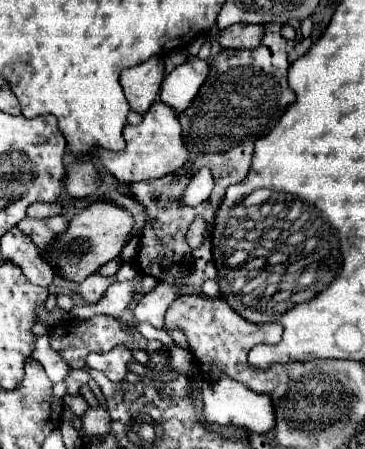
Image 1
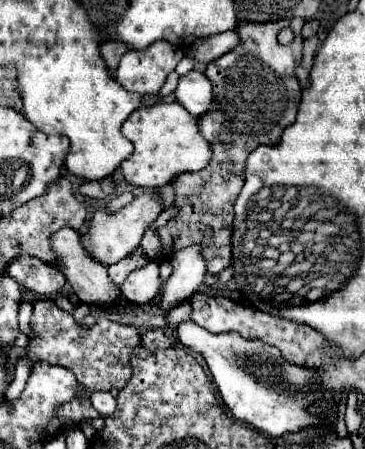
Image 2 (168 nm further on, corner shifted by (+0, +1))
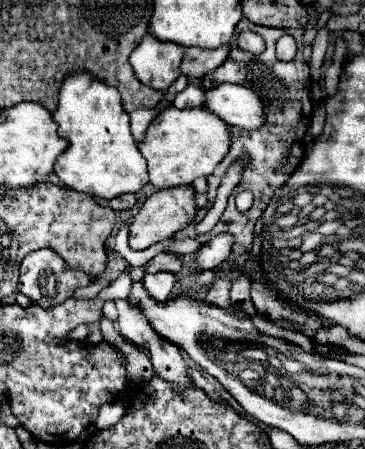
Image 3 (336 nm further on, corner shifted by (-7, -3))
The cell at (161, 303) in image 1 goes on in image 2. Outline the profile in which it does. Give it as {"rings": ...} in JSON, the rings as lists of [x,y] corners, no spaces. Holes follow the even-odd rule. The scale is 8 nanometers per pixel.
{"rings":[[[191,245],[187,249],[177,251],[171,257],[171,265],[173,265],[173,273],[163,285],[161,297],[155,303],[155,309],[163,315],[169,309],[181,305],[181,301],[189,299],[199,289],[205,275],[205,261],[201,257],[199,245]]]}

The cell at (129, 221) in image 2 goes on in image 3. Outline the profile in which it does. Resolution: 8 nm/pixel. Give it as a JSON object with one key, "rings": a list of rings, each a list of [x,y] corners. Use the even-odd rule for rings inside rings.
{"rings":[[[192,185],[156,191],[152,197],[148,197],[144,201],[142,211],[132,221],[132,227],[130,227],[130,247],[132,249],[148,249],[150,245],[156,245],[160,241],[172,239],[178,231],[182,231],[184,227],[188,227],[194,221],[196,213],[198,213],[196,191],[192,189]]]}

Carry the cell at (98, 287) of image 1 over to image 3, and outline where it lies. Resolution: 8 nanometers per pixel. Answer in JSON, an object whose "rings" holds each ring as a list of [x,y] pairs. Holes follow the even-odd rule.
{"rings":[[[160,253],[148,261],[148,273],[158,273],[158,271],[178,273],[180,269],[182,269],[182,259],[180,255],[174,253]]]}

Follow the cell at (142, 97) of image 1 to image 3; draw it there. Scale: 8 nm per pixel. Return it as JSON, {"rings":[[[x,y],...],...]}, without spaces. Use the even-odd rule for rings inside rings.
{"rings":[[[146,33],[140,45],[130,55],[130,65],[136,77],[152,89],[168,89],[180,77],[180,61],[184,47],[176,43],[160,43]]]}

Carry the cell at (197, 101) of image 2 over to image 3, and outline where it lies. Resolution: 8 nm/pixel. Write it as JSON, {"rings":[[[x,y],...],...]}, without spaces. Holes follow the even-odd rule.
{"rings":[[[224,83],[206,91],[206,97],[206,107],[230,127],[260,129],[264,125],[264,105],[250,87]]]}

